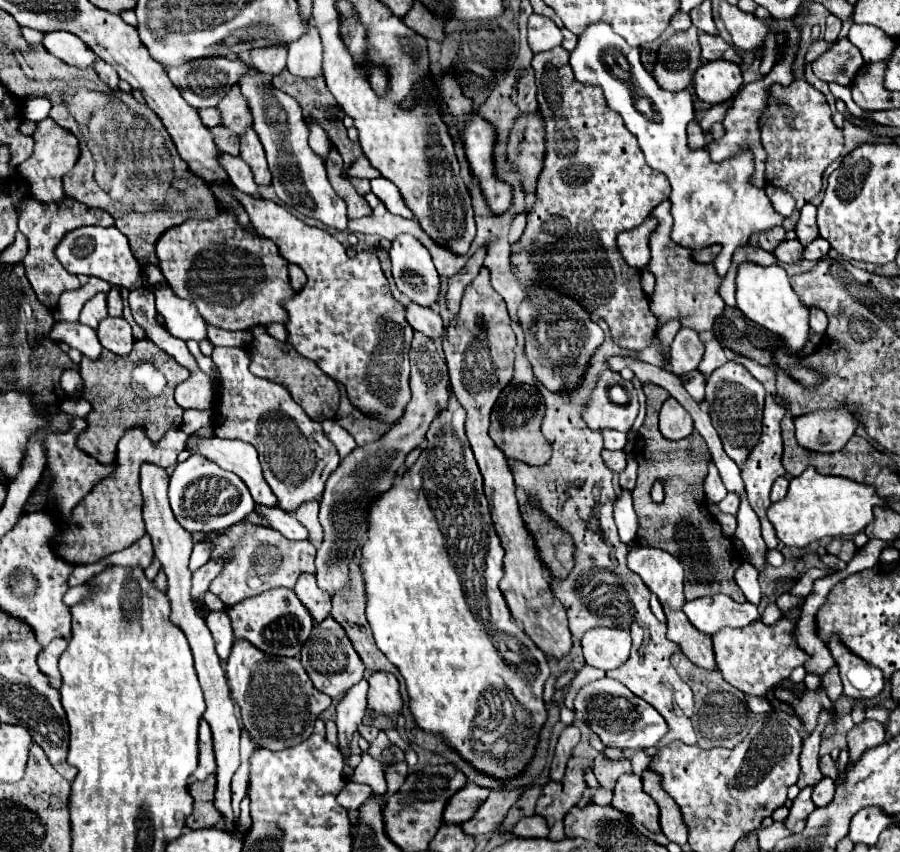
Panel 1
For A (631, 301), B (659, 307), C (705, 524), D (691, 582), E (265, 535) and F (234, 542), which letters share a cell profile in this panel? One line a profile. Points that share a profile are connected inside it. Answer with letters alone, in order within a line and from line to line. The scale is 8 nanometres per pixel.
A
B
C D
E F

